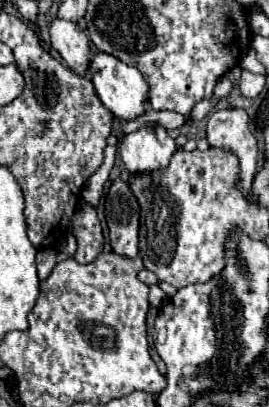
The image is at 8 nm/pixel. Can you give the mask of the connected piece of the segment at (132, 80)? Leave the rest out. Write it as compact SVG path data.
M98 53L92 57L90 77L92 77L92 83L96 85L96 93L98 93L100 101L114 113L114 117L124 119L124 121L132 121L146 111L144 105L148 101L148 83L144 81L144 77L140 75L140 71L136 67L120 63L112 55Z

